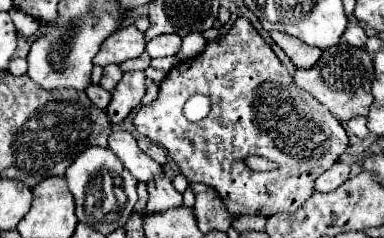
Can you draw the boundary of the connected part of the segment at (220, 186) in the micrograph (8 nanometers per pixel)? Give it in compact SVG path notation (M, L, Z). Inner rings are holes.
M239 17L223 39L209 41L203 53L177 63L159 85L157 99L137 111L133 125L139 135L149 137L167 149L187 181L199 181L213 187L235 217L295 211L307 197L311 197L315 179L339 159L349 143L341 123L315 97L311 97L307 91L301 91L293 83L293 77L287 73L285 65L245 17ZM195 93L211 99L211 111L205 119L191 123L183 115L183 105ZM249 155L267 157L269 161L277 163L277 167L273 171L251 171L245 163Z

